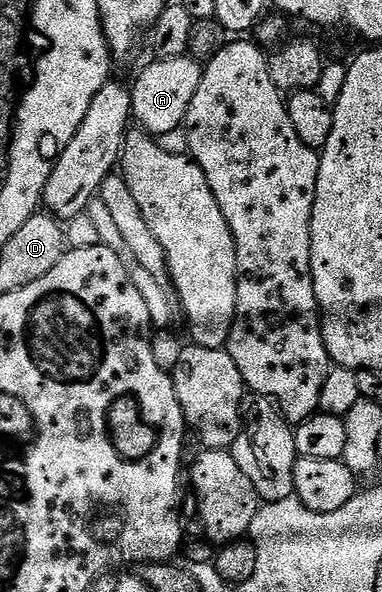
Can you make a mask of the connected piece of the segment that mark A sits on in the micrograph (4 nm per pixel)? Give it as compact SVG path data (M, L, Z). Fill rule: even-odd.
M189 55L167 59L166 61L153 59L150 62L150 65L138 75L137 82L132 82L131 85L133 90L133 116L136 124L141 124L138 126L144 132L150 135L160 135L167 131L175 131L184 126L187 107L191 107L191 99L195 99L195 91L199 91L203 65L200 60L194 59Z

